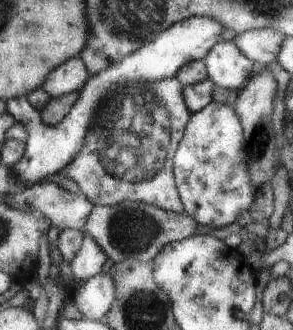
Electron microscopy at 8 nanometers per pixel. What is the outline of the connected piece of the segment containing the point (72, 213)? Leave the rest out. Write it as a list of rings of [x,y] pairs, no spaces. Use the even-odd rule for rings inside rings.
[[[53,177],[28,186],[24,195],[26,195],[28,205],[43,213],[44,217],[47,217],[47,220],[51,221],[60,231],[63,229],[82,231],[93,207],[81,191],[72,193],[71,190],[64,189]]]

